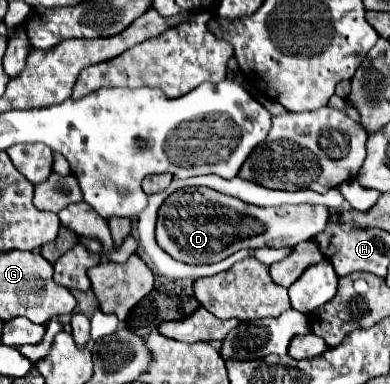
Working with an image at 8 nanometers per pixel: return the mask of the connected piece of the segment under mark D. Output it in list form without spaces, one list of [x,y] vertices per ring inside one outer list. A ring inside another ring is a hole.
[[[185,187],[171,193],[159,207],[157,245],[173,259],[189,265],[217,263],[239,249],[283,249],[309,241],[323,233],[329,223],[329,209],[323,205],[255,207],[209,187]]]

